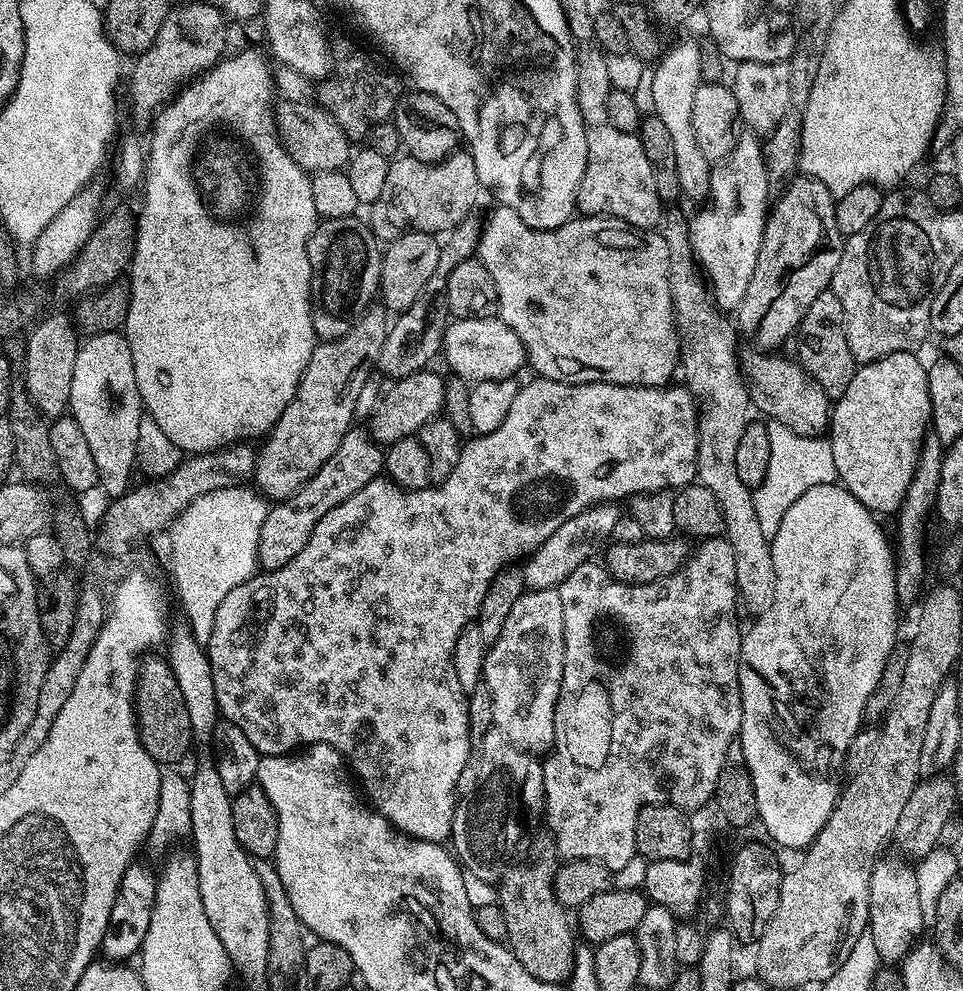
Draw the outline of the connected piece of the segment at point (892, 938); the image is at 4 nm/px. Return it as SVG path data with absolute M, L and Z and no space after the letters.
M899 855L887 856L877 860L870 878L867 929L873 935L875 949L878 950L881 961L885 965L896 966L908 955L913 944L917 943L919 936L916 935L926 927L926 921L922 914L922 902L918 902L915 867Z

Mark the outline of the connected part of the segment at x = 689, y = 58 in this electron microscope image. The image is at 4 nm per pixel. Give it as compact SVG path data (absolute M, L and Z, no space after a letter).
M684 40L681 44L674 45L667 52L668 49L655 61L654 67L656 69L653 72L651 69L650 72L650 82L652 78L651 111L658 118L662 118L666 130L670 130L670 138L674 138L674 159L676 159L678 165L678 182L680 183L681 193L685 197L689 196L692 200L703 201L708 194L713 165L706 158L706 154L702 154L702 150L698 150L698 138L694 138L694 128L690 126L690 109L694 104L694 90L698 90L698 86L702 83L702 76L700 76L700 48L692 40Z

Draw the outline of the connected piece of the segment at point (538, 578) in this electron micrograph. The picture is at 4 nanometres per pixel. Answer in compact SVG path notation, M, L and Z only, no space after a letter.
M605 502L582 510L582 514L574 514L570 522L558 526L558 530L554 530L554 534L550 534L550 538L546 538L546 542L542 542L542 546L538 546L538 550L534 550L523 561L525 589L559 588L561 582L570 578L574 570L578 570L578 566L593 559L597 555L595 552L599 553L612 540L614 525L621 515L622 508L619 503Z

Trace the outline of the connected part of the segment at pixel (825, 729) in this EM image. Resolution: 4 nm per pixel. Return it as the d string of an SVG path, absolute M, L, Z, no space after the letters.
M839 483L823 484L802 494L786 515L782 517L782 526L778 526L778 534L770 537L772 561L774 562L774 598L767 608L755 617L752 625L747 625L740 642L740 697L742 698L742 726L738 737L738 752L744 755L743 767L754 782L754 798L756 799L756 815L759 823L764 823L768 831L767 839L773 845L784 848L807 849L816 841L816 835L826 826L830 814L842 791L840 768L845 767L848 755L848 744L856 737L865 723L864 711L870 694L874 694L874 686L878 686L878 678L882 678L882 666L886 666L886 658L890 658L890 650L898 642L896 636L896 557L890 536L880 529L877 517L854 494L850 494Z

